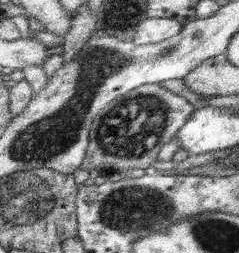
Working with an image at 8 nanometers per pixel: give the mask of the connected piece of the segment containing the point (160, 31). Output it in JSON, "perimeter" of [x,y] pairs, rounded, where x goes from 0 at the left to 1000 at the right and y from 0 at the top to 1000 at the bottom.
{"perimeter":[[[611,71],[565,107],[569,130],[556,146],[565,178],[619,178],[669,170],[736,142],[766,119],[757,83],[703,71]]]}

